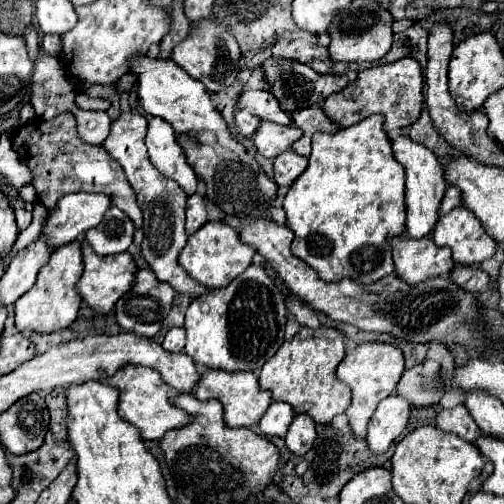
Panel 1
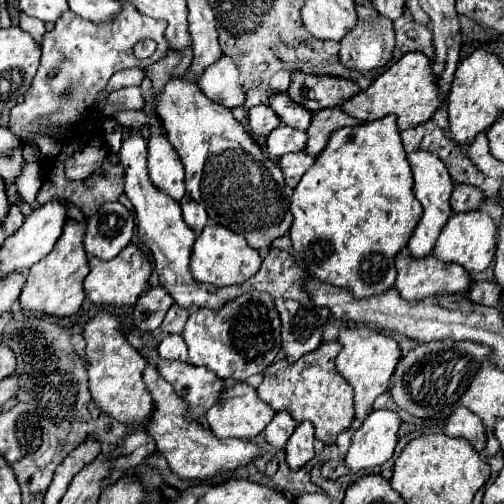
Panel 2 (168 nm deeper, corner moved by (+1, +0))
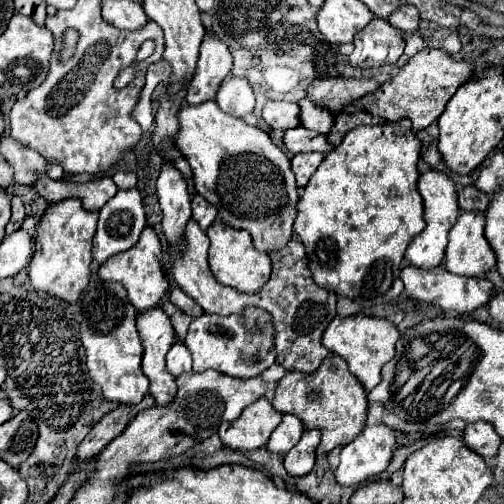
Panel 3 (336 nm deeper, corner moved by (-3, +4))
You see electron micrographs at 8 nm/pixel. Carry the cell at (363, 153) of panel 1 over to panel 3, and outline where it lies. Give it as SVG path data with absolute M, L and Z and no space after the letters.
M399 120L399 122L385 122L381 126L357 126L357 128L349 130L343 136L343 142L325 156L325 160L319 164L317 172L311 176L311 180L303 188L303 194L301 194L299 202L297 202L297 218L295 218L295 224L293 224L293 230L297 232L297 236L301 238L303 246L305 246L309 268L311 268L313 280L317 284L321 284L327 290L333 290L333 292L337 292L341 296L347 296L347 298L359 302L363 308L371 308L371 306L377 306L377 304L389 304L389 302L397 300L403 294L403 282L399 278L401 260L403 260L403 254L405 254L411 238L417 236L425 228L423 200L421 200L421 196L417 192L419 150L421 150L421 142L415 136L415 132L411 130L411 120Z

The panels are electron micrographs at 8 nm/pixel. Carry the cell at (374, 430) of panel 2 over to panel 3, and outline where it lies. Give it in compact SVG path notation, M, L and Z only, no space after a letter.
M387 424L365 426L361 434L341 450L341 462L335 470L341 486L353 486L369 476L381 474L393 456L395 432Z

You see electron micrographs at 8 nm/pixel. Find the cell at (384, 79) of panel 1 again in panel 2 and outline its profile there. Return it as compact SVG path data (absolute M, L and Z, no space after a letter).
M407 52L399 62L395 62L387 72L383 72L365 92L351 98L341 108L353 118L365 122L379 120L387 114L395 114L399 130L407 130L425 124L441 106L443 100L439 94L439 82L431 72L431 60L421 52Z

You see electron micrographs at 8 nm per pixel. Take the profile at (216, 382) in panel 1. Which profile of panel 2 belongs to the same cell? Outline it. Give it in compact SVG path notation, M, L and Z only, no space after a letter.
M237 384L223 392L223 398L207 412L207 422L217 438L253 440L273 420L275 412L259 400L249 384Z

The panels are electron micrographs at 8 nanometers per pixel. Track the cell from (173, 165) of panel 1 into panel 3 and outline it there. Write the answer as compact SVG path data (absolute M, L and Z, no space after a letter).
M163 162L157 176L157 196L163 210L163 234L169 242L183 240L183 228L191 218L191 196L187 192L187 178L171 164Z

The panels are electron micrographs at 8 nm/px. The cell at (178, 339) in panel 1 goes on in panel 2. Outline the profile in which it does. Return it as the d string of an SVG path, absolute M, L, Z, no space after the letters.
M177 334L165 336L165 340L159 344L157 352L159 352L159 356L165 358L165 360L179 360L179 362L187 362L187 360L189 360L187 344L185 344L183 338L177 336Z

